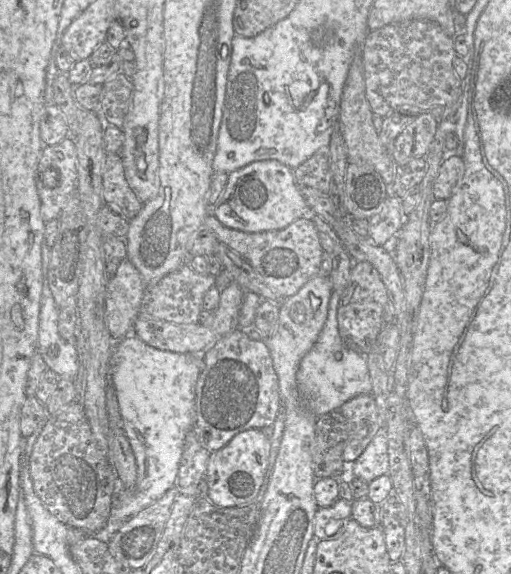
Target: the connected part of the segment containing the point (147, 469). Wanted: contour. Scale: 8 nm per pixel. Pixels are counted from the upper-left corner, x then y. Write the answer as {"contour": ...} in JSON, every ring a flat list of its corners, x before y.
{"contour":[[134,334,115,341,111,355,111,381,123,429,136,458,137,481,133,488,117,490,107,525,103,533,94,536,107,541,136,514,176,486,185,436,196,425,195,397,201,355,161,350]]}

